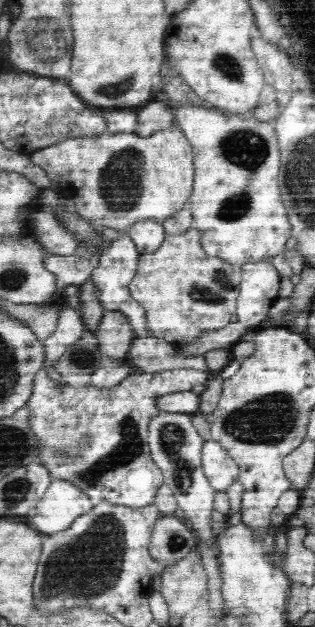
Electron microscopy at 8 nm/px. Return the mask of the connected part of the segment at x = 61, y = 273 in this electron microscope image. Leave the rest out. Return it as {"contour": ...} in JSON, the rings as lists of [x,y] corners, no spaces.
{"contour":[[[47,254],[43,265],[56,275],[56,285],[61,289],[85,283],[96,268],[90,258],[81,255]]]}

